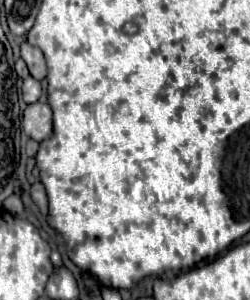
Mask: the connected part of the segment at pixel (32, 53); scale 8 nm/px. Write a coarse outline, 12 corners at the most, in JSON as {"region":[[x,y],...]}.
{"region":[[23,42],[21,58],[29,74],[41,82],[47,76],[45,56]]}

